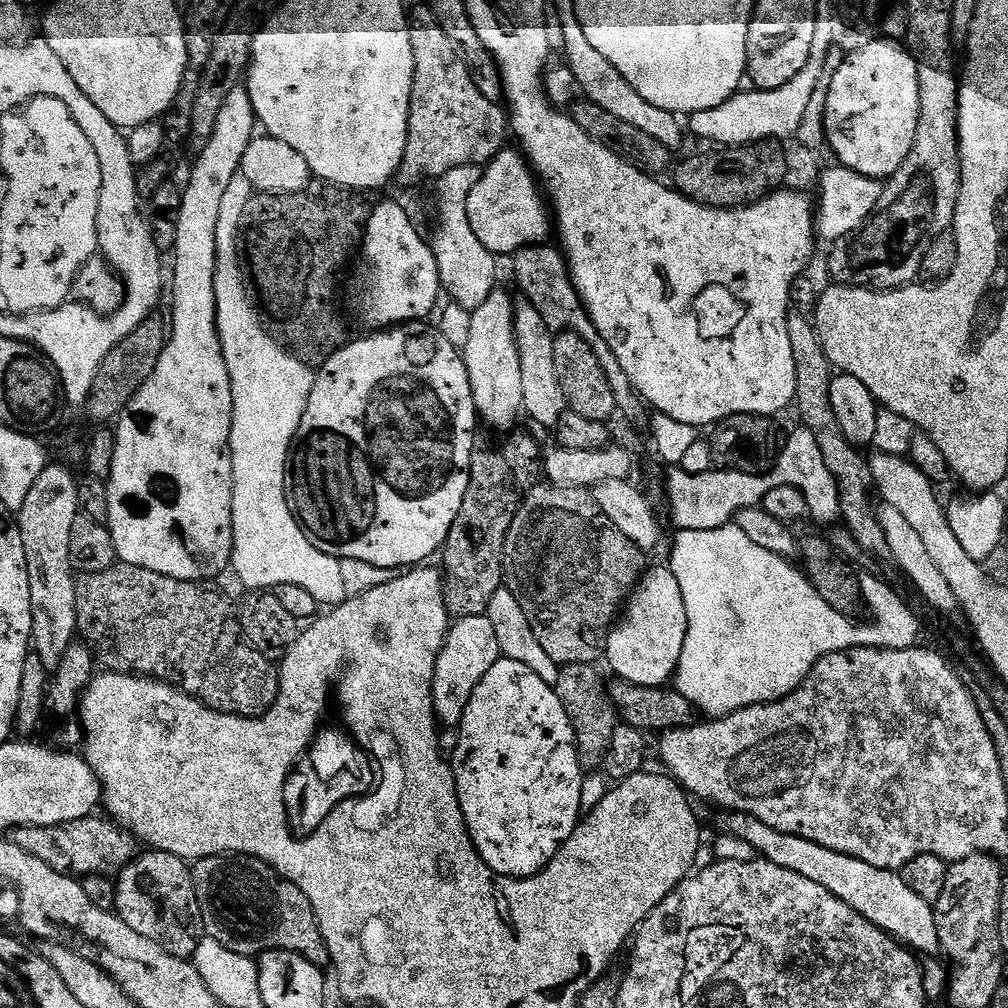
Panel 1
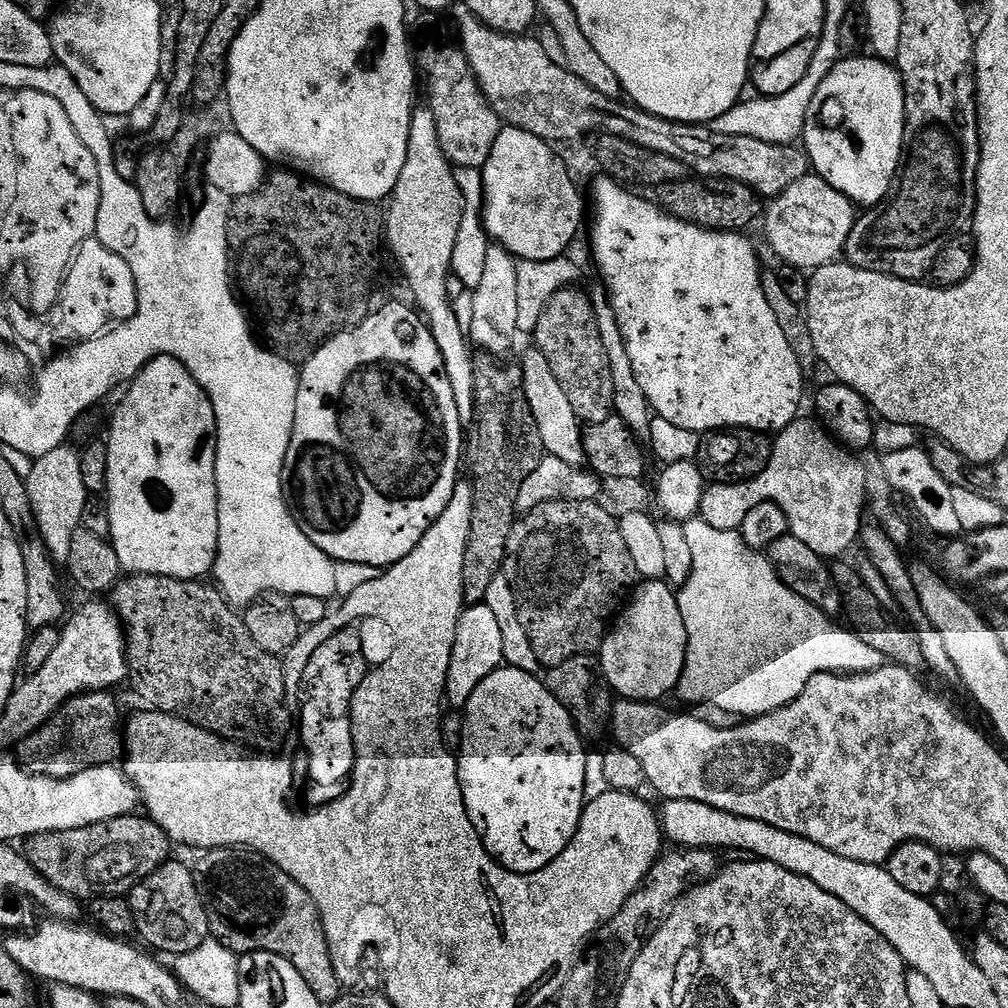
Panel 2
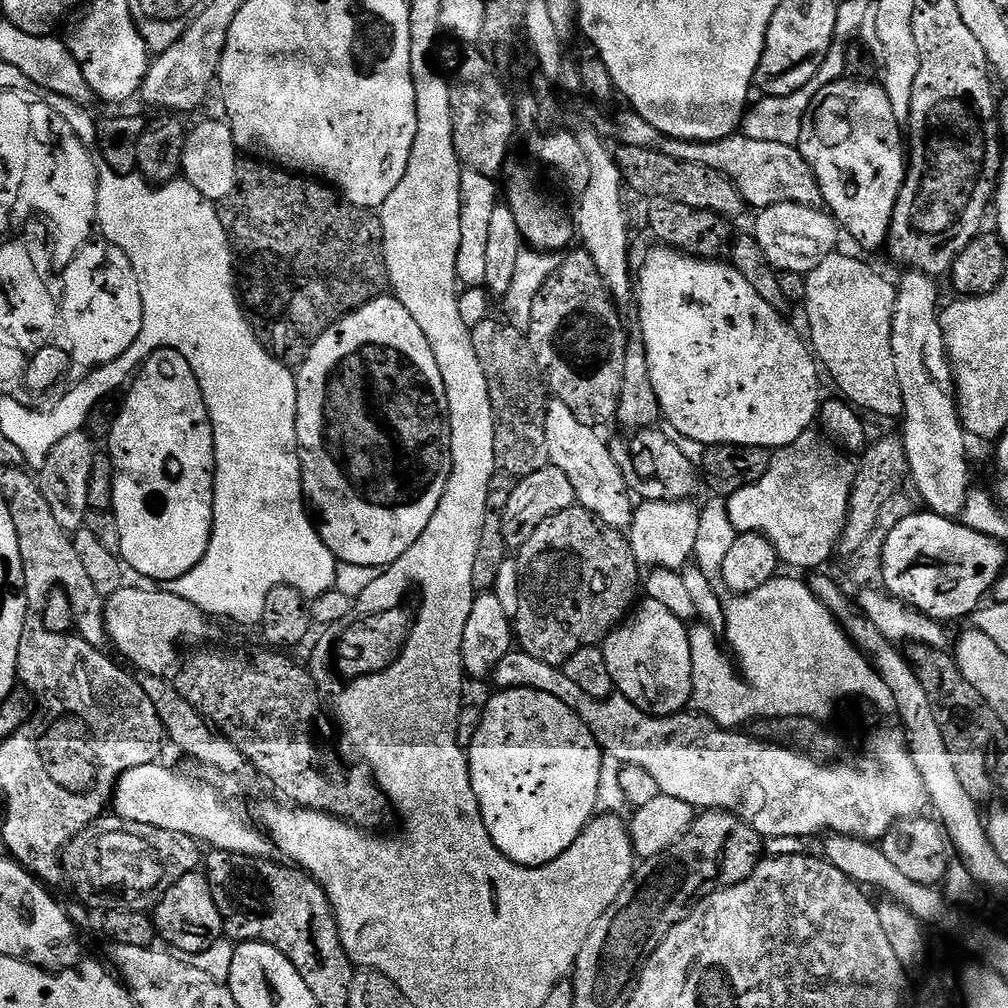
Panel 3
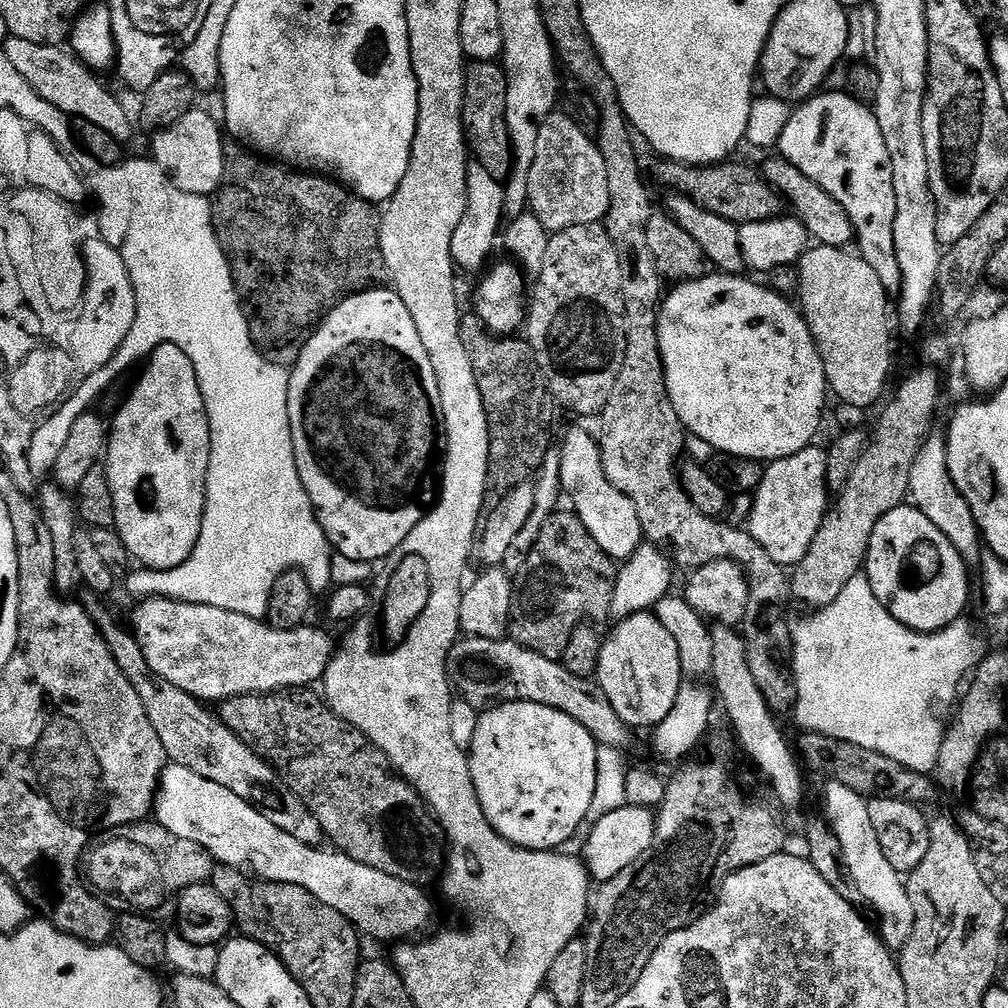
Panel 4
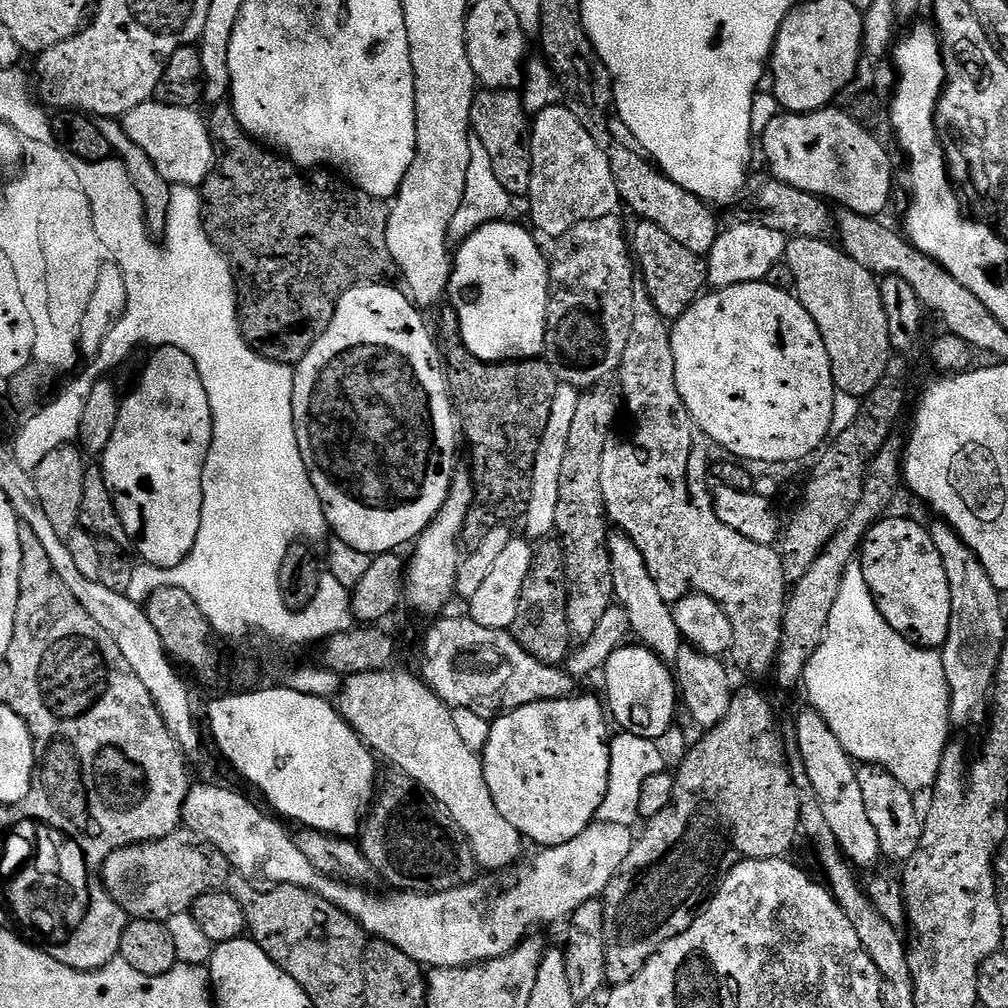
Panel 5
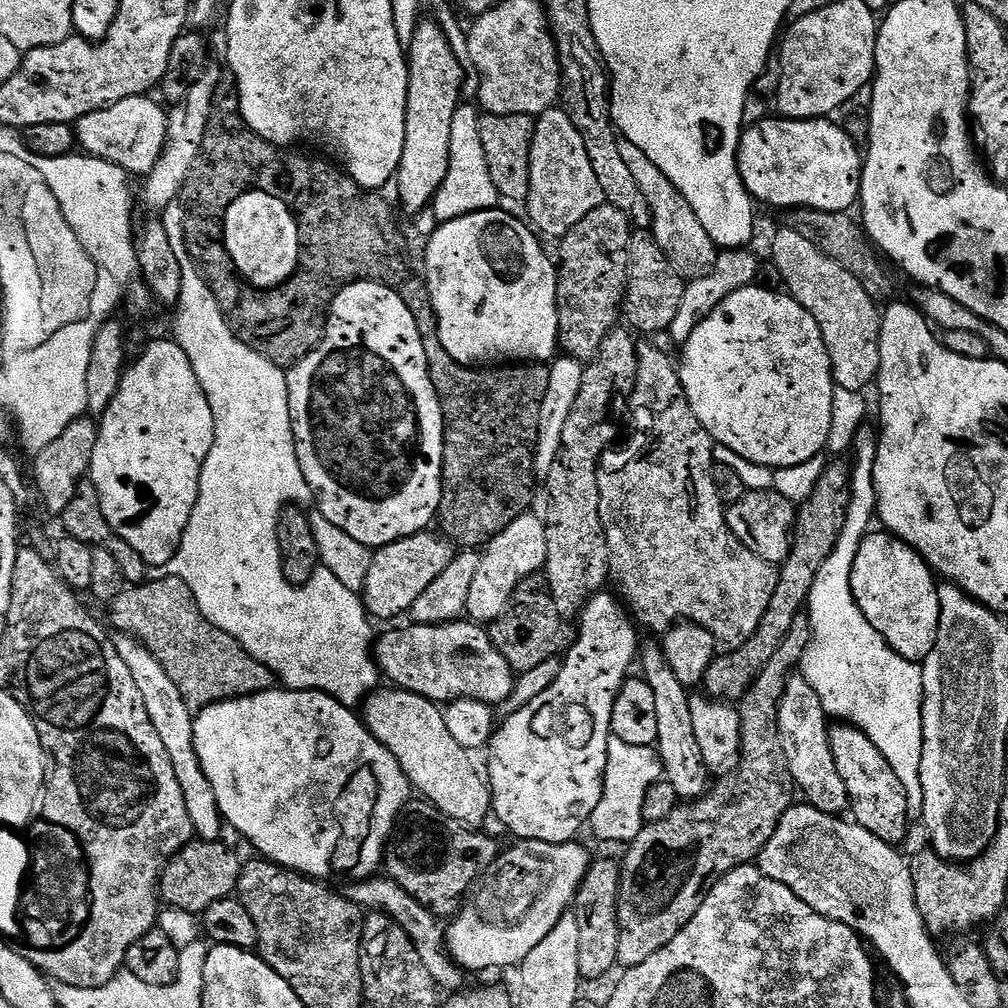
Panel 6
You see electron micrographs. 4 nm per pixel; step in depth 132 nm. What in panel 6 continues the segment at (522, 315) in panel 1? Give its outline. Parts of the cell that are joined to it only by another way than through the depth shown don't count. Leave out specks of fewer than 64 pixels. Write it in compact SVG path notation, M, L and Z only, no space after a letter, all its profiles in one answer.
M663 647L643 649L639 657L639 667L644 667L642 678L654 690L654 707L658 717L658 738L655 749L660 754L664 767L663 779L678 790L681 801L691 802L700 799L710 787L710 773L704 764L702 750L698 746L698 737L694 735L694 717L690 715L689 689L678 682L674 670L670 670L670 662L666 662Z

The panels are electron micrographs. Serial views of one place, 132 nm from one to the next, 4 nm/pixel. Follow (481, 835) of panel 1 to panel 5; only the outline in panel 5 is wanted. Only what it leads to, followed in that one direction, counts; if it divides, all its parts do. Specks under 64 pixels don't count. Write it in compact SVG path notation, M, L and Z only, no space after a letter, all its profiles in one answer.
M573 694L560 700L534 702L495 717L491 726L482 763L484 785L490 790L498 814L502 814L525 841L533 840L536 846L553 848L570 842L570 838L578 838L578 834L596 820L596 811L606 796L610 775L610 733L599 698Z

